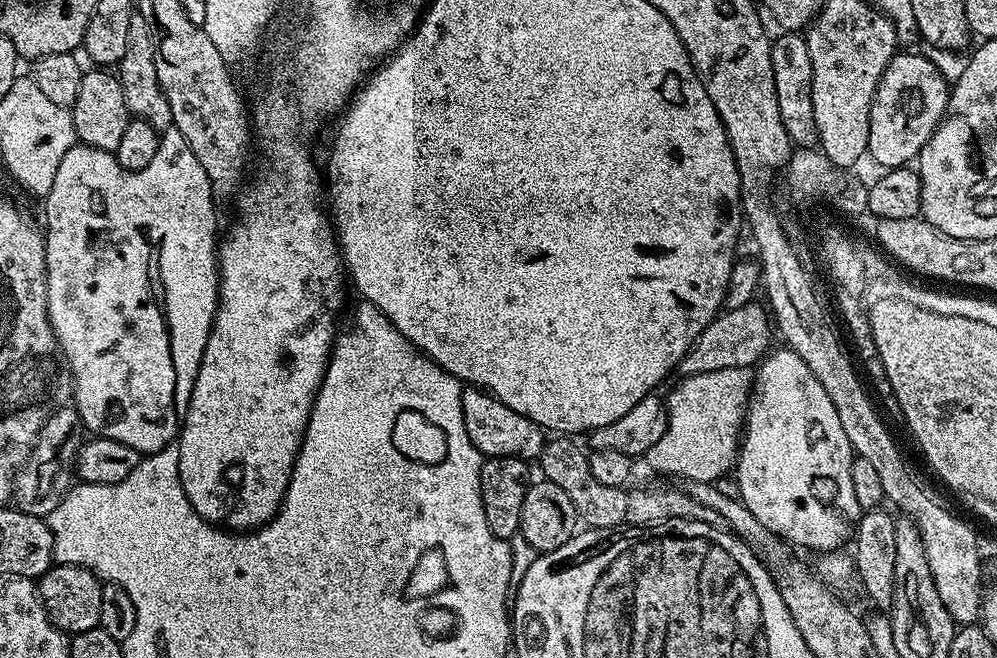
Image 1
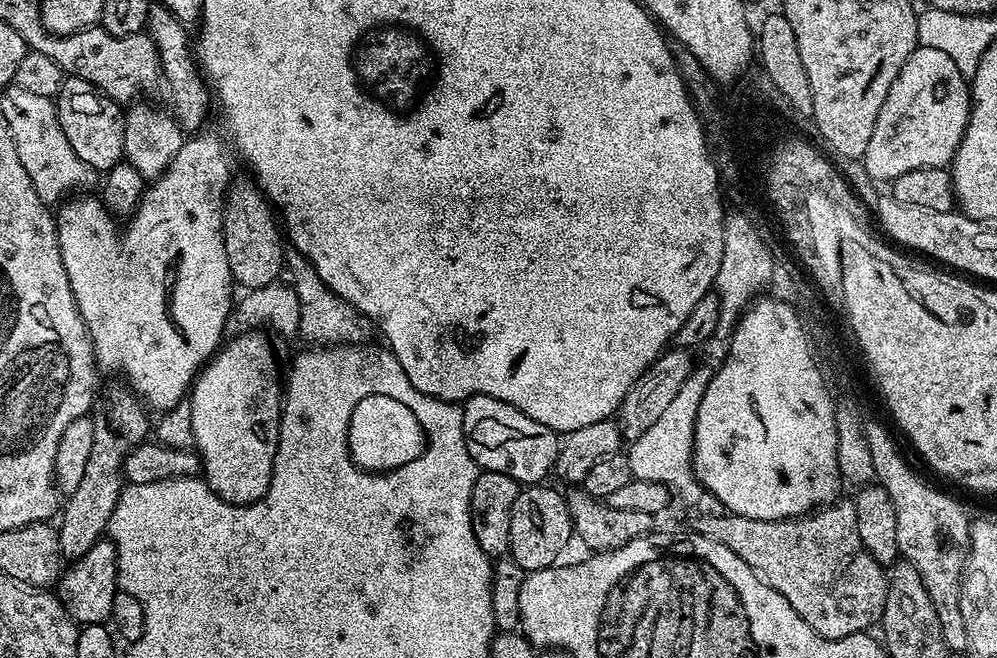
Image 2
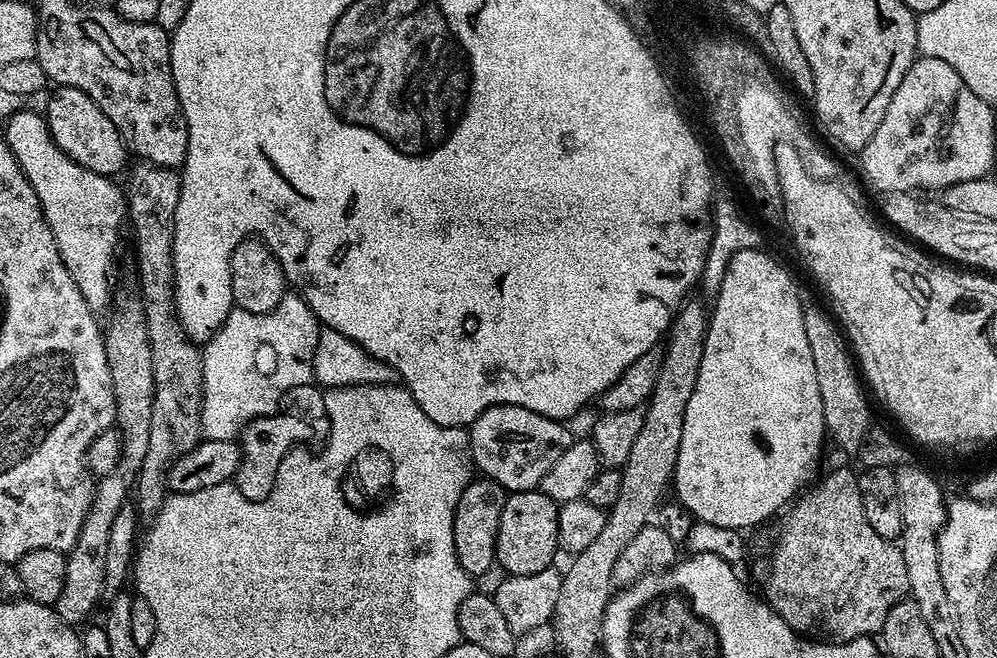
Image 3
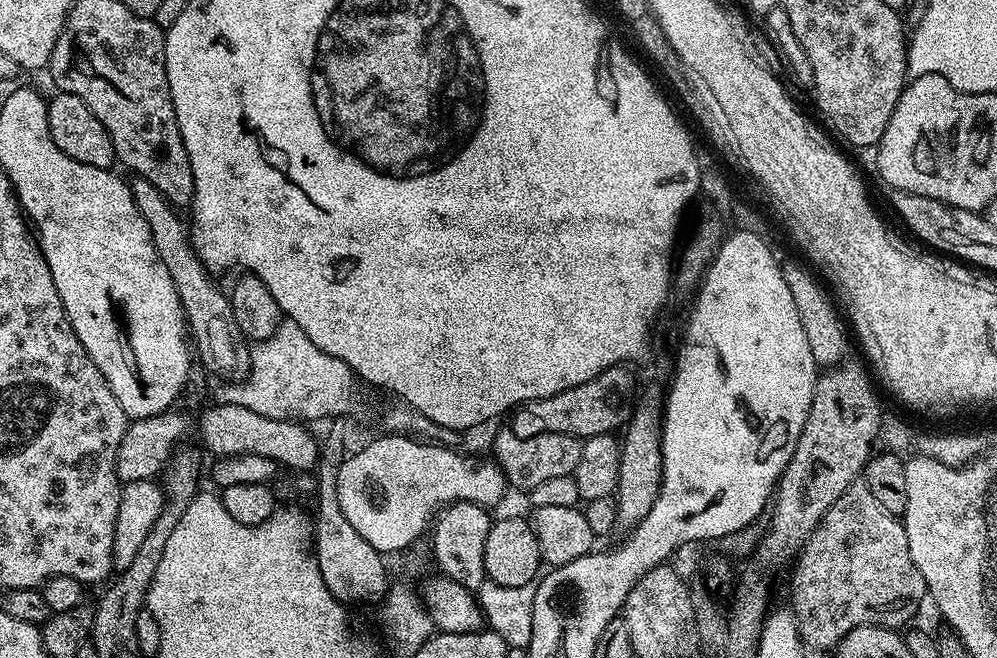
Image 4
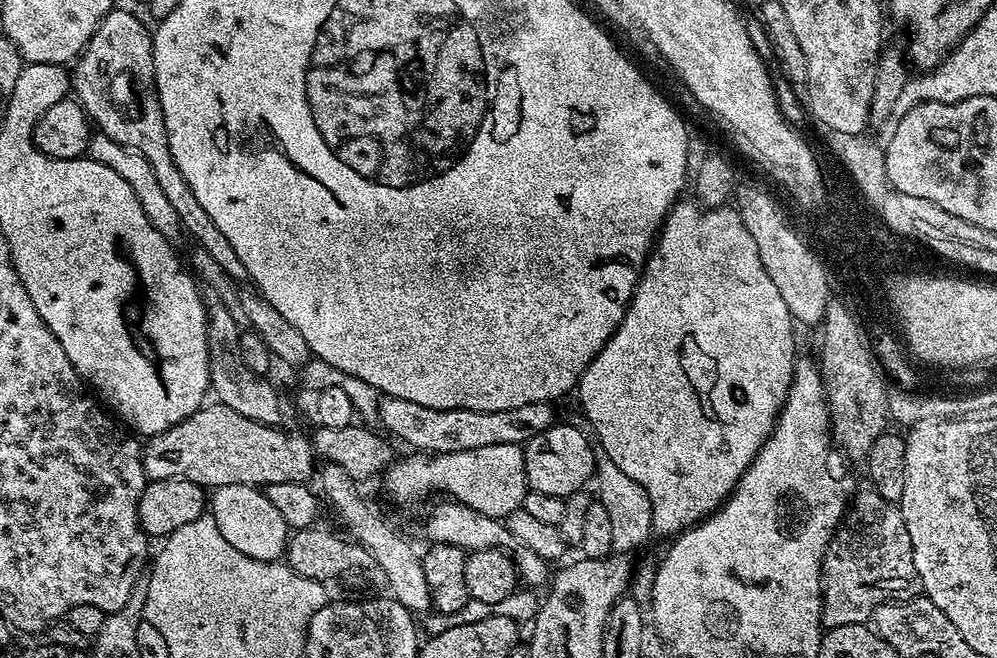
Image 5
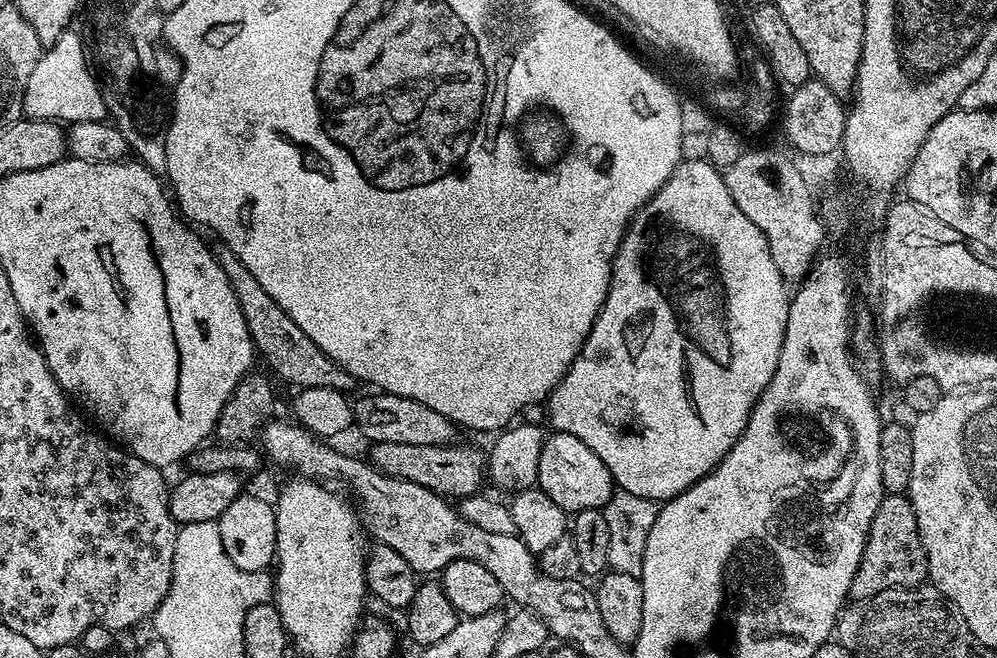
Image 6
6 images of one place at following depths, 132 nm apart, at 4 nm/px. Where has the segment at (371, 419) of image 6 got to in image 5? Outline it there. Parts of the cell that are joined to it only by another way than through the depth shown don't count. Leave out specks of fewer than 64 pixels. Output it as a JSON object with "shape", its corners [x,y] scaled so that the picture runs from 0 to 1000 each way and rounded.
{"shape":[[[385,602],[379,638],[385,643],[384,655],[390,664],[398,663],[418,688],[451,690],[459,684],[479,684],[479,678],[525,678],[532,666],[554,649],[554,620],[553,612],[532,611],[528,617],[516,617],[516,623],[431,623],[431,617],[419,617],[419,611],[407,611],[407,605]]]}

